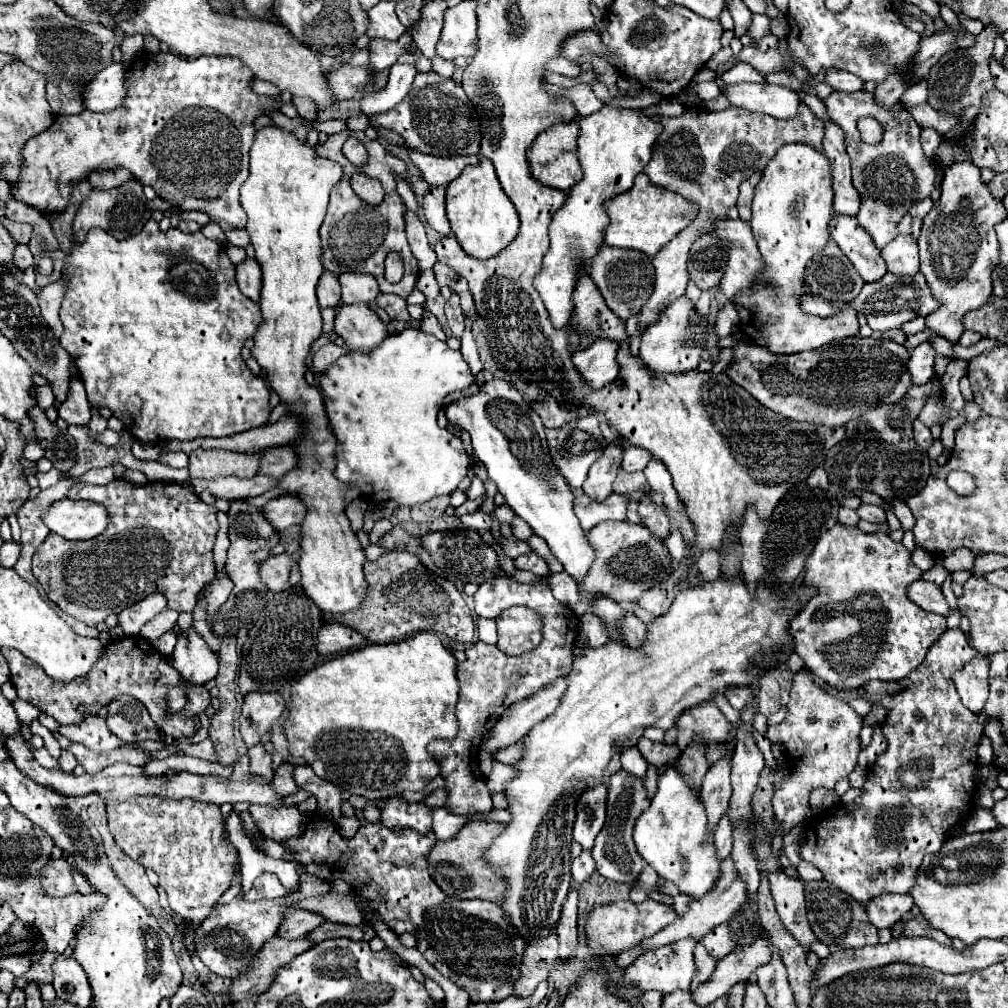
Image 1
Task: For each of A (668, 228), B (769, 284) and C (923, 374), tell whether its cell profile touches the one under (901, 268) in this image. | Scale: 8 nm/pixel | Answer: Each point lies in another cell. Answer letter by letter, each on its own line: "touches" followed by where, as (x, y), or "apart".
A: apart
B: apart
C: apart

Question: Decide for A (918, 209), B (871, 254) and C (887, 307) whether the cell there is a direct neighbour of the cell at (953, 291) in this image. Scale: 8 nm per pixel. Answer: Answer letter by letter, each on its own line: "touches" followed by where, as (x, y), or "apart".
A: touches (928, 212)
B: apart
C: touches (930, 293)

